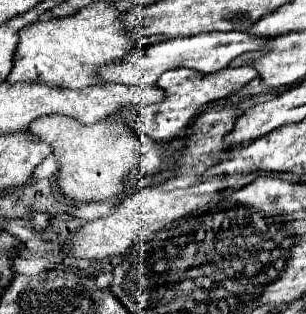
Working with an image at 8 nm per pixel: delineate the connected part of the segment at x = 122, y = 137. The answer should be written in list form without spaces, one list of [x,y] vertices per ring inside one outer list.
[[[54,114],[34,120],[28,126],[28,132],[52,146],[52,152],[58,160],[58,188],[62,196],[72,200],[94,202],[110,200],[122,194],[126,188],[126,178],[134,168],[152,176],[166,172],[166,168],[162,166],[164,146],[136,136],[124,122],[110,124],[106,120],[100,120],[92,126],[82,126],[72,118]]]

